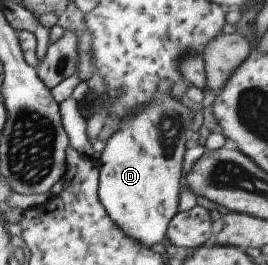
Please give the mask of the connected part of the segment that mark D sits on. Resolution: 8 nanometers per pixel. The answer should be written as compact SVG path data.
M157 91L155 100L150 105L143 107L134 117L127 117L116 123L115 134L107 140L106 147L97 161L100 170L100 203L123 234L148 249L161 244L164 238L167 238L170 222L178 213L186 135L192 127L194 116L190 104L171 98L170 92L162 94Z

